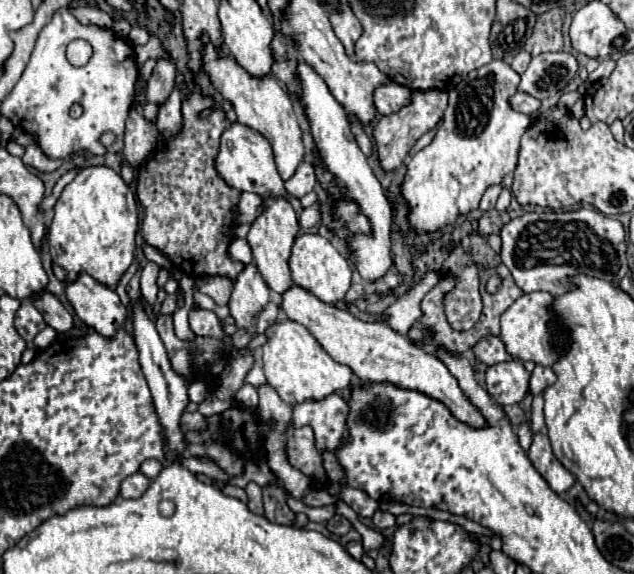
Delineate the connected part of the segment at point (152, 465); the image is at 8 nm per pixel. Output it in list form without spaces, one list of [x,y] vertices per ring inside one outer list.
[[[147,459],[139,471],[141,471],[143,475],[147,475],[149,479],[153,479],[155,475],[159,475],[161,467],[163,467],[163,465],[161,465],[161,461],[157,461],[157,459]]]

